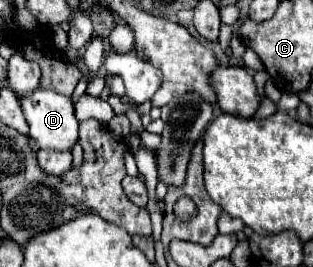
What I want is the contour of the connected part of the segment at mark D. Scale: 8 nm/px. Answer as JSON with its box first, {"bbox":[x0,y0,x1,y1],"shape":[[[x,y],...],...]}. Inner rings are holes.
{"bbox":[21,89,79,151],"shape":[[[35,89],[33,95],[21,97],[23,113],[29,123],[29,137],[35,139],[39,149],[51,149],[51,151],[73,151],[75,143],[79,141],[79,121],[75,117],[75,109],[69,97],[59,95],[53,89]]]}

